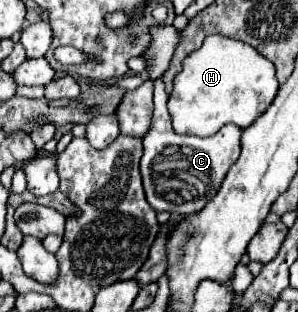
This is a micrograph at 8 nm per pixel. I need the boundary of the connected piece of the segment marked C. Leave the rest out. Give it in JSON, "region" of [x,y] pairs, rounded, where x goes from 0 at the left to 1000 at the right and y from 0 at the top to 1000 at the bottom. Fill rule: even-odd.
{"region":[[[540,247],[513,260],[513,324],[520,324],[513,388],[507,388],[507,407],[500,407],[493,433],[480,439],[487,490],[480,490],[480,503],[473,503],[473,561],[480,561],[480,606],[487,606],[487,625],[493,625],[493,644],[500,644],[500,657],[507,657],[520,676],[567,676],[574,689],[581,689],[581,676],[574,676],[581,651],[601,651],[601,689],[661,683],[661,676],[674,676],[674,670],[681,670],[681,663],[688,663],[688,657],[695,657],[695,651],[721,631],[728,606],[742,599],[742,587],[748,587],[748,574],[755,574],[755,561],[762,561],[762,548],[768,548],[768,535],[795,516],[802,484],[809,484],[809,471],[802,471],[802,452],[809,452],[809,413],[802,413],[802,407],[789,407],[782,394],[762,394],[762,401],[755,401],[755,407],[742,407],[742,413],[735,413],[715,439],[654,439],[654,433],[601,433],[601,426],[587,426],[587,420],[581,420],[581,407],[574,407],[574,381],[567,381],[567,356],[560,356],[560,292],[554,292],[554,266],[547,266],[547,253],[540,253]]]}

